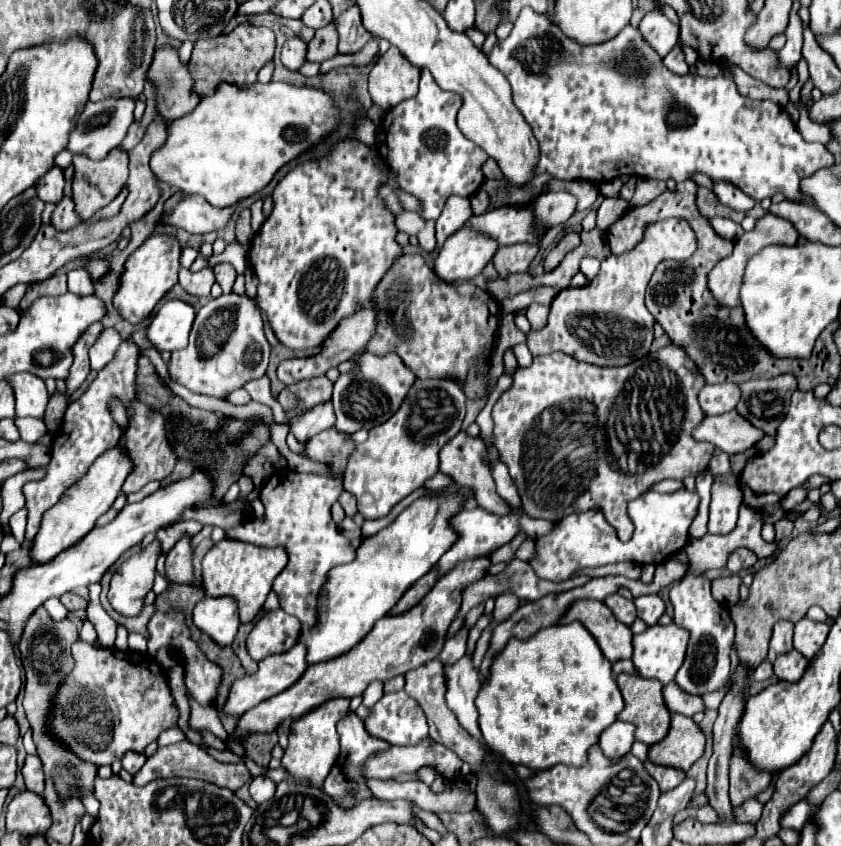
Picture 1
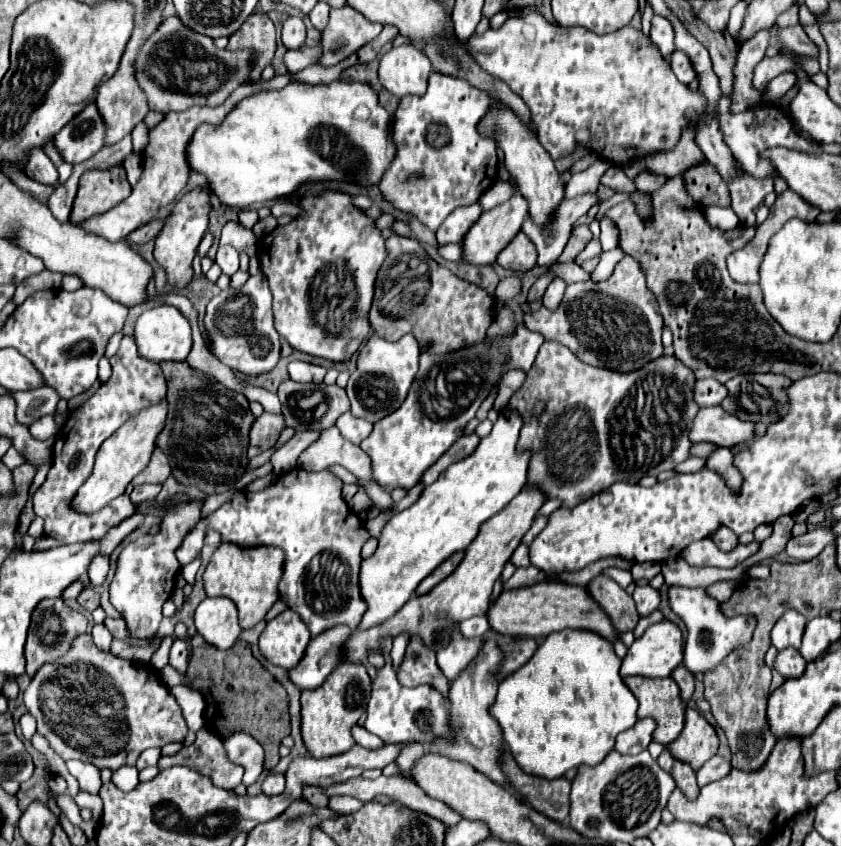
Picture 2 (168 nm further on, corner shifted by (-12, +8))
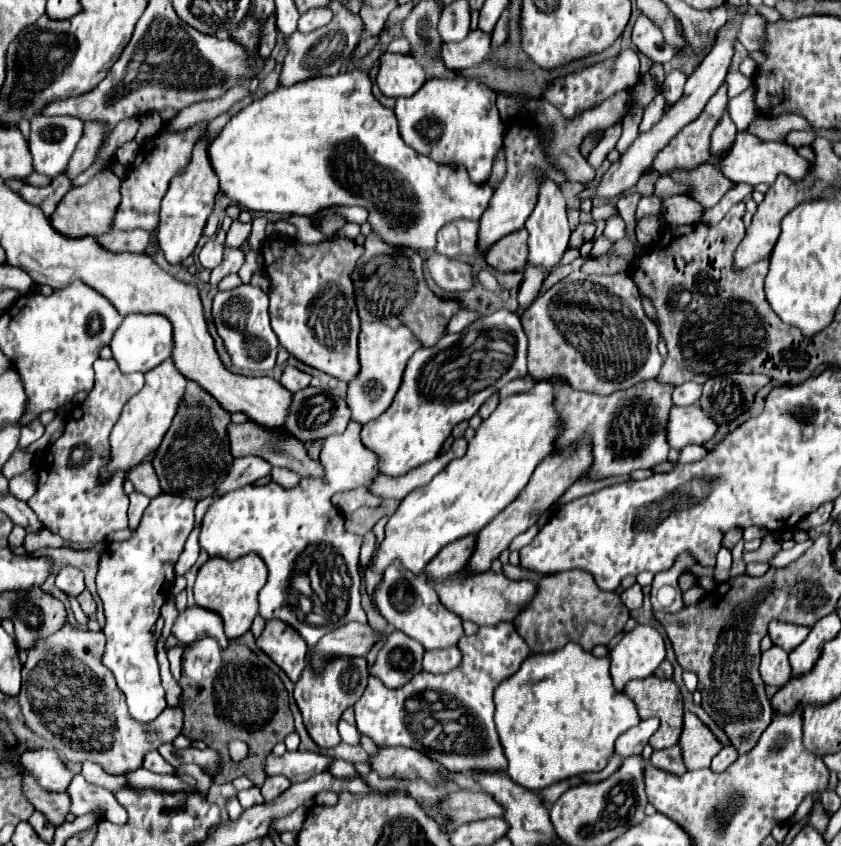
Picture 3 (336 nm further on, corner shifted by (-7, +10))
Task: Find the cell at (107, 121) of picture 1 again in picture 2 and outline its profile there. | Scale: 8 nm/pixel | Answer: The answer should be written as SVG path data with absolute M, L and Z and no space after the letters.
M88 104L56 136L54 146L66 164L80 164L94 156L104 144L104 122L96 104Z

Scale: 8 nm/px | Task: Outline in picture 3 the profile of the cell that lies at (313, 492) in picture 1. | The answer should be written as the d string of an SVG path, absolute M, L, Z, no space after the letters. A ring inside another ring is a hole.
M351 420L343 434L325 438L325 448L321 454L323 476L301 478L301 482L293 488L285 488L277 482L237 488L211 504L203 518L199 544L209 552L209 556L235 560L255 552L265 560L269 580L259 594L259 614L265 620L281 618L291 624L305 638L309 648L313 648L327 632L343 624L367 624L367 614L361 606L359 592L361 578L357 572L363 538L345 532L345 518L331 502L335 492L367 486L379 472L377 456L371 456L371 452L363 446L359 432L361 424ZM299 568L309 572L313 584L313 608L309 614L297 614L289 600L289 586Z

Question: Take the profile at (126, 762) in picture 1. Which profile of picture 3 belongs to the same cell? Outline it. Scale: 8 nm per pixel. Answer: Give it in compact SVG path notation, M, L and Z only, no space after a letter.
M149 752L143 760L143 768L149 772L157 772L157 774L173 774L173 766L165 762L163 756L159 756L159 752Z

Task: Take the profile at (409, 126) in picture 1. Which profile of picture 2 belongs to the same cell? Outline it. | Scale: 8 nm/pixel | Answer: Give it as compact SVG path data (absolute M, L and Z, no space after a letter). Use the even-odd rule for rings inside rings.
M438 72L430 74L424 96L418 100L404 96L396 110L394 124L398 154L379 184L384 198L392 202L396 210L418 216L418 220L434 232L454 208L474 204L480 192L488 190L498 174L494 138L486 138L478 132L478 124L490 106L492 98L482 90L476 90L460 78ZM426 136L432 136L432 144ZM460 184L468 184L468 190L464 196L456 198L454 190Z

